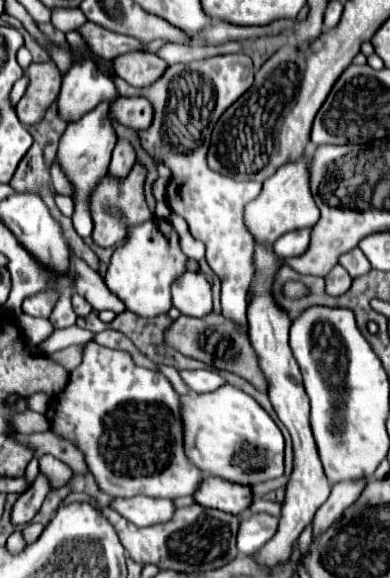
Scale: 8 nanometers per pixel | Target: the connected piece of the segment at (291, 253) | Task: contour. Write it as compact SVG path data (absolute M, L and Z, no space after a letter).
M298 229L276 239L274 251L284 259L292 259L304 255L308 245L310 245L310 229Z

